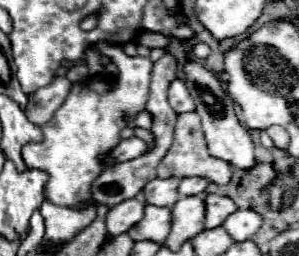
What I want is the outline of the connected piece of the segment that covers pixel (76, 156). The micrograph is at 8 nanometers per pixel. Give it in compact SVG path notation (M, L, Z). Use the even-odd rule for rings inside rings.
M96 43L96 47L104 51L106 57L112 57L118 67L118 77L106 83L90 83L90 87L74 85L64 105L54 113L46 127L42 127L44 141L22 147L26 167L48 173L46 199L56 205L74 207L84 199L92 199L92 183L106 167L110 167L100 161L100 157L108 155L122 139L120 131L126 127L122 117L134 117L148 101L146 95L152 75L150 57L126 57L120 47L106 43Z

